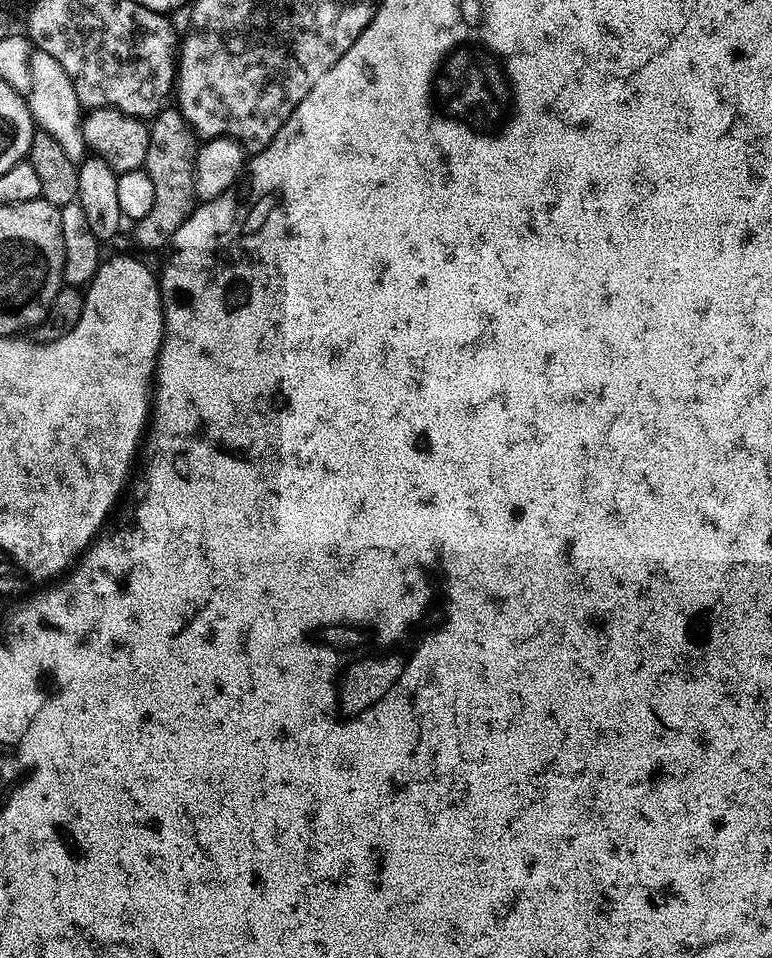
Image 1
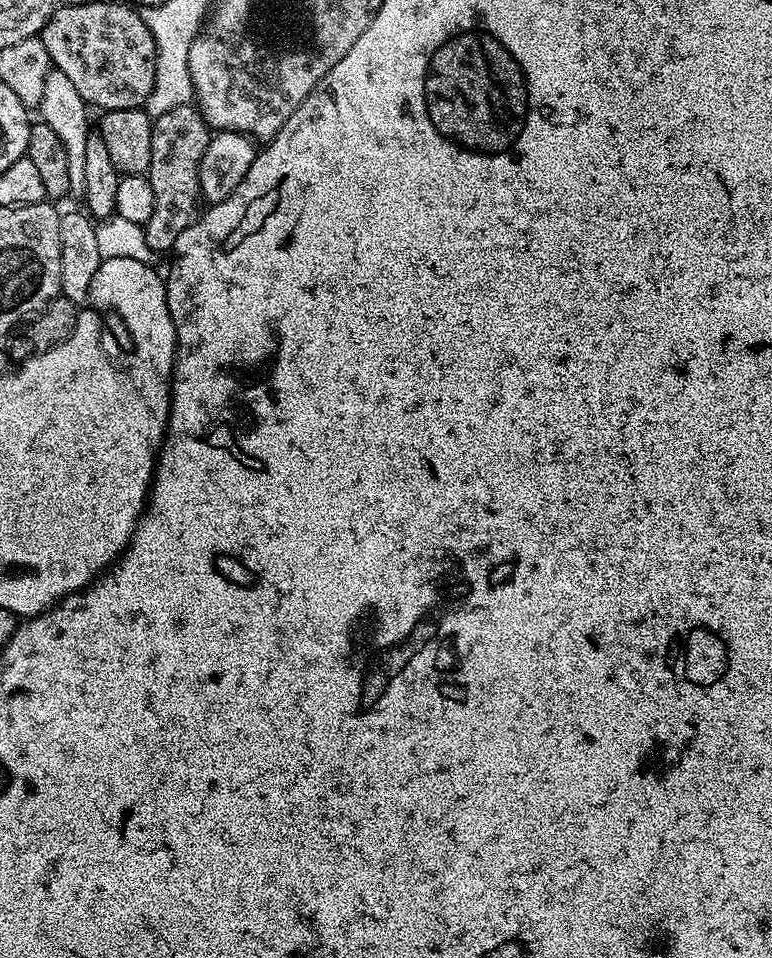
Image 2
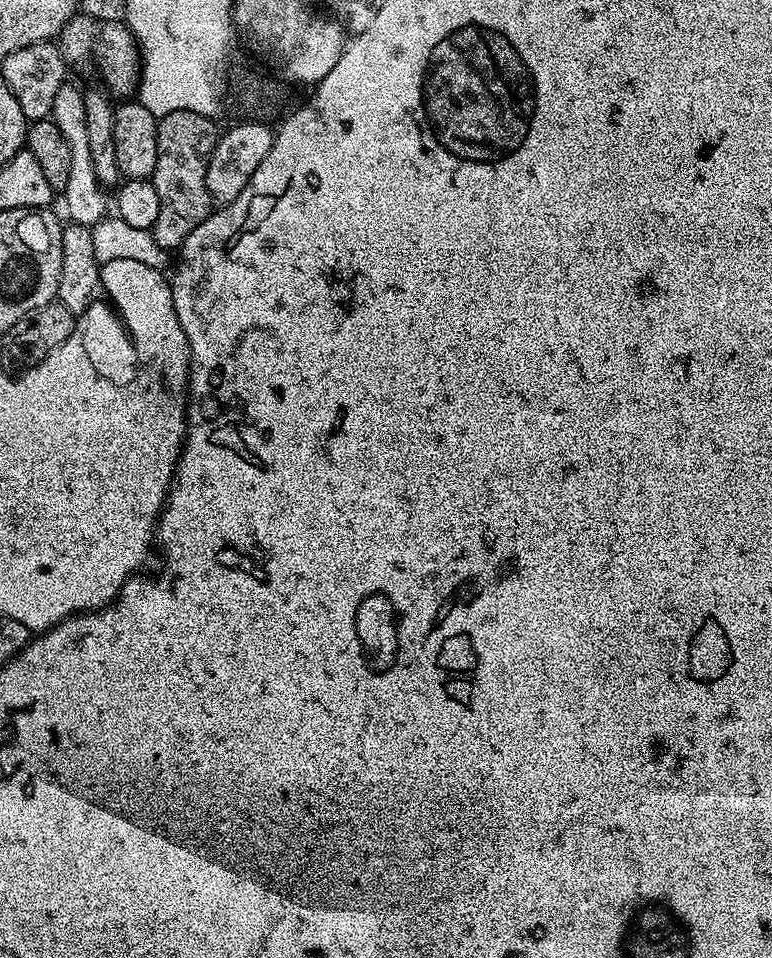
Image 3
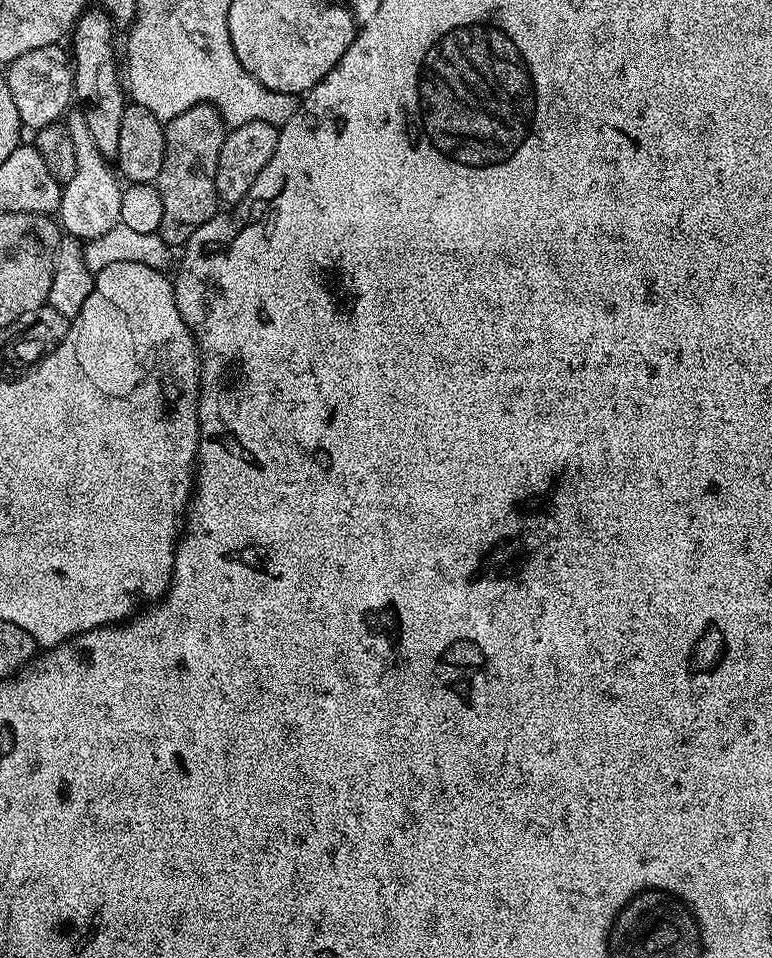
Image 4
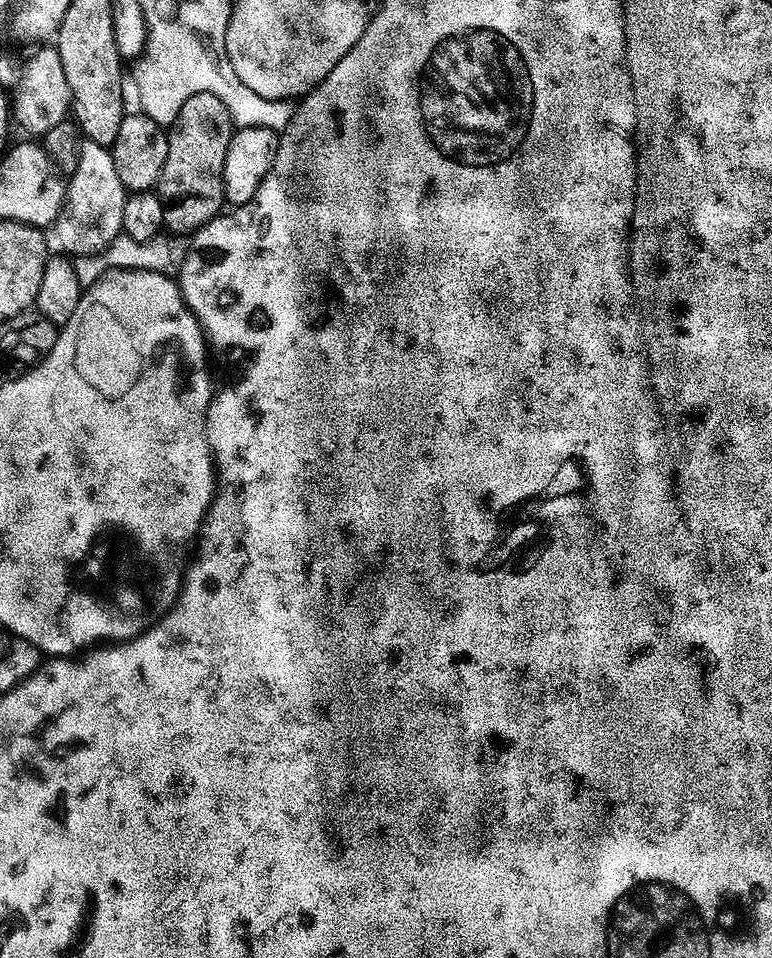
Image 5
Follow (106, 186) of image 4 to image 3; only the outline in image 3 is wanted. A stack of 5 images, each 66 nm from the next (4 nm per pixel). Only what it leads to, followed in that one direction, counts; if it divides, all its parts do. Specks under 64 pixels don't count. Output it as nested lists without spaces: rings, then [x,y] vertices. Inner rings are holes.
[[[66,82],[54,94],[51,120],[56,123],[58,130],[62,130],[62,138],[70,146],[70,182],[66,182],[62,199],[64,208],[68,211],[67,219],[73,224],[96,225],[110,212],[110,196],[106,193],[105,185],[98,182],[94,174],[94,162],[90,162],[90,142],[86,139],[86,106],[84,92],[81,89],[71,88]]]

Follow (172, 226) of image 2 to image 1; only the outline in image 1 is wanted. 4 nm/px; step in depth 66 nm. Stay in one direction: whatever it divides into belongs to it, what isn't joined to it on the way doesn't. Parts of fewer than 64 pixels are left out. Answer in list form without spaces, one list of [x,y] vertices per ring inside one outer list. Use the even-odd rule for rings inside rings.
[[[171,107],[161,108],[148,124],[148,149],[143,169],[150,174],[150,182],[154,182],[154,207],[150,209],[150,214],[146,214],[146,218],[135,221],[134,224],[136,240],[144,248],[167,249],[178,226],[186,222],[186,218],[198,203],[194,190],[198,137],[184,115]]]

